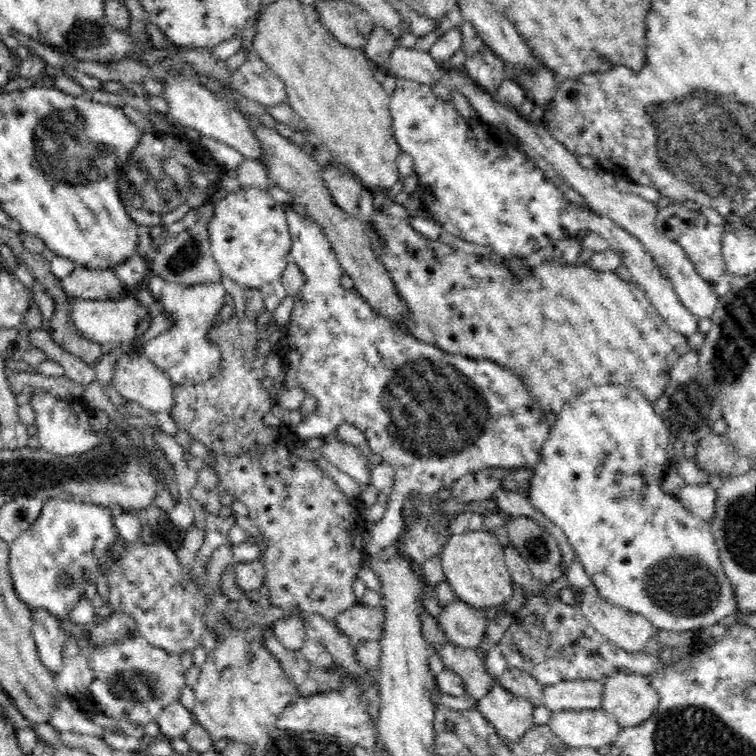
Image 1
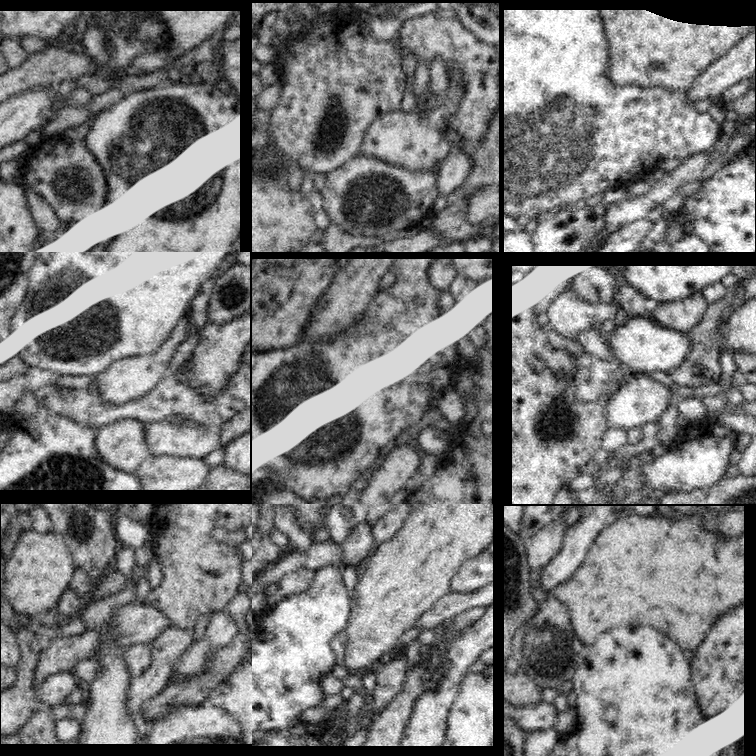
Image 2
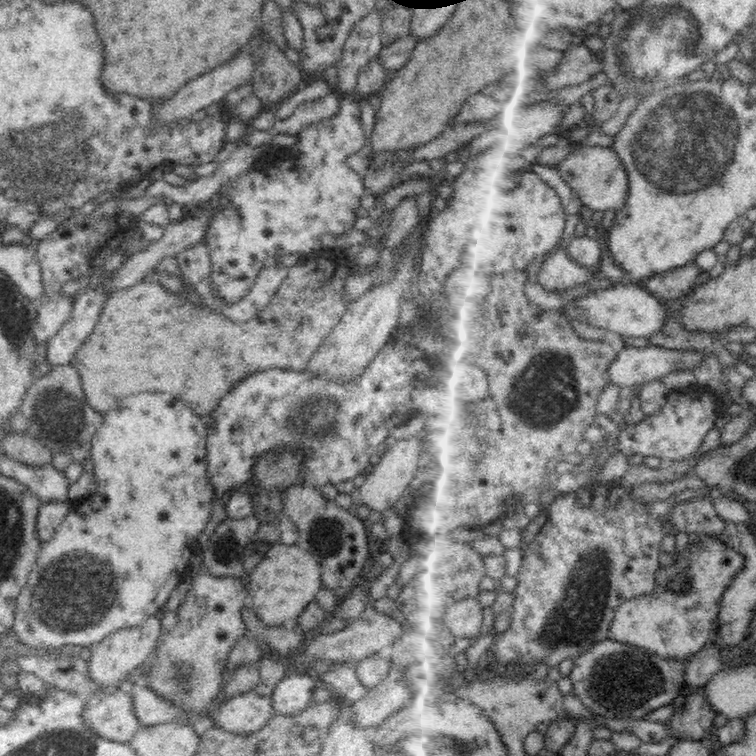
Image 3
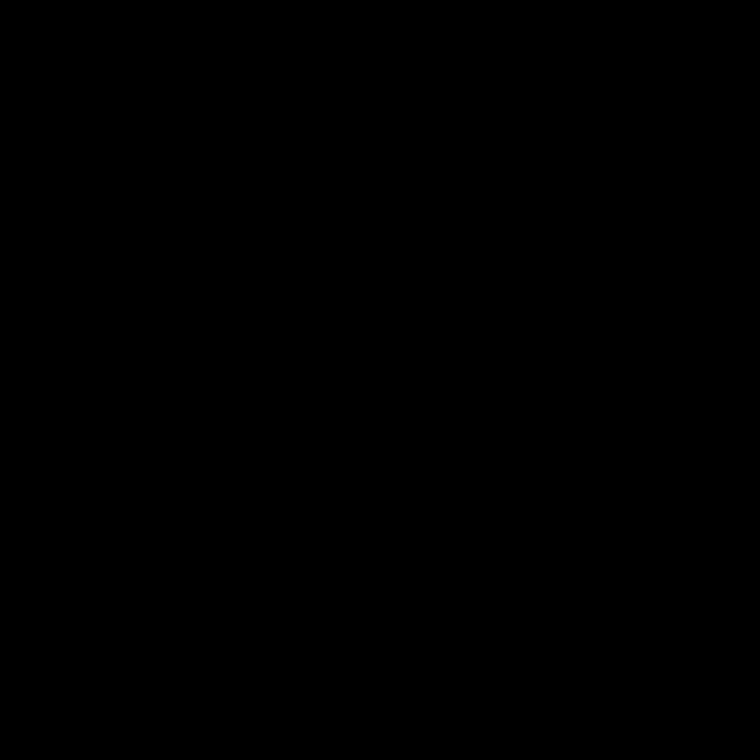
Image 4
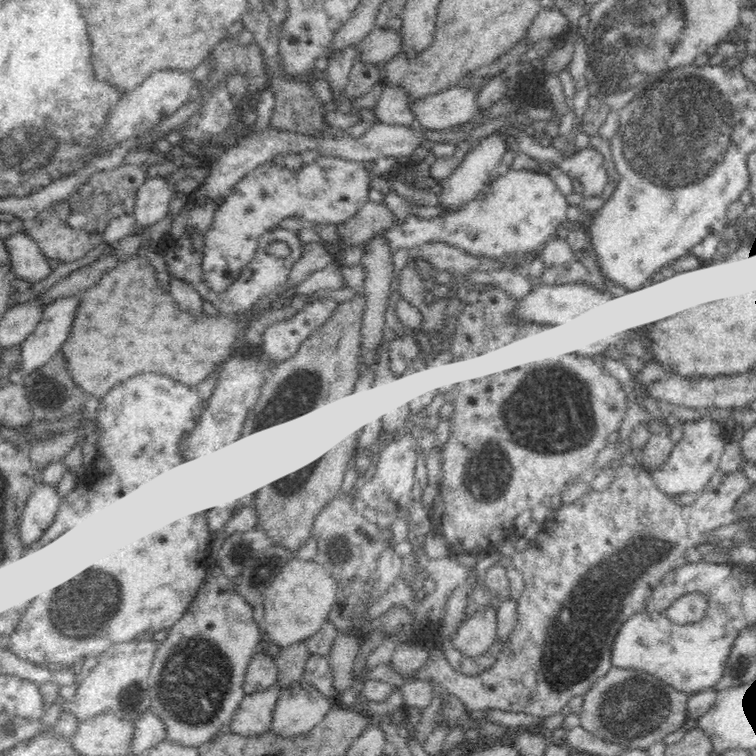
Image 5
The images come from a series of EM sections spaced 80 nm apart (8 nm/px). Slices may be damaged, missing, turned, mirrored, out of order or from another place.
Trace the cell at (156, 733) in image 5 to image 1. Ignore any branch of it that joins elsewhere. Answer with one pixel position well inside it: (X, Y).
(565, 696)

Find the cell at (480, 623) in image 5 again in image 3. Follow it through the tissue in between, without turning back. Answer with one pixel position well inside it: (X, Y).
(464, 619)

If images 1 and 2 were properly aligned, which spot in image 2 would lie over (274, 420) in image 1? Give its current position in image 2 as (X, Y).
(473, 432)

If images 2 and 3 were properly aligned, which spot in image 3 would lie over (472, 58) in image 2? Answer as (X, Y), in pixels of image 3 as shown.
(726, 544)

